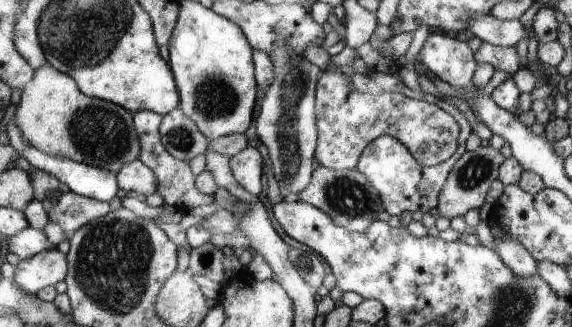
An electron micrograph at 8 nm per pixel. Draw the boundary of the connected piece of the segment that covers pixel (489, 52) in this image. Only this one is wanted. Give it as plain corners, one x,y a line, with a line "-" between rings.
483,42
474,58
479,64
492,65
496,70
505,71
509,75
513,75
519,68
525,67
520,61
515,47
496,46
487,42

